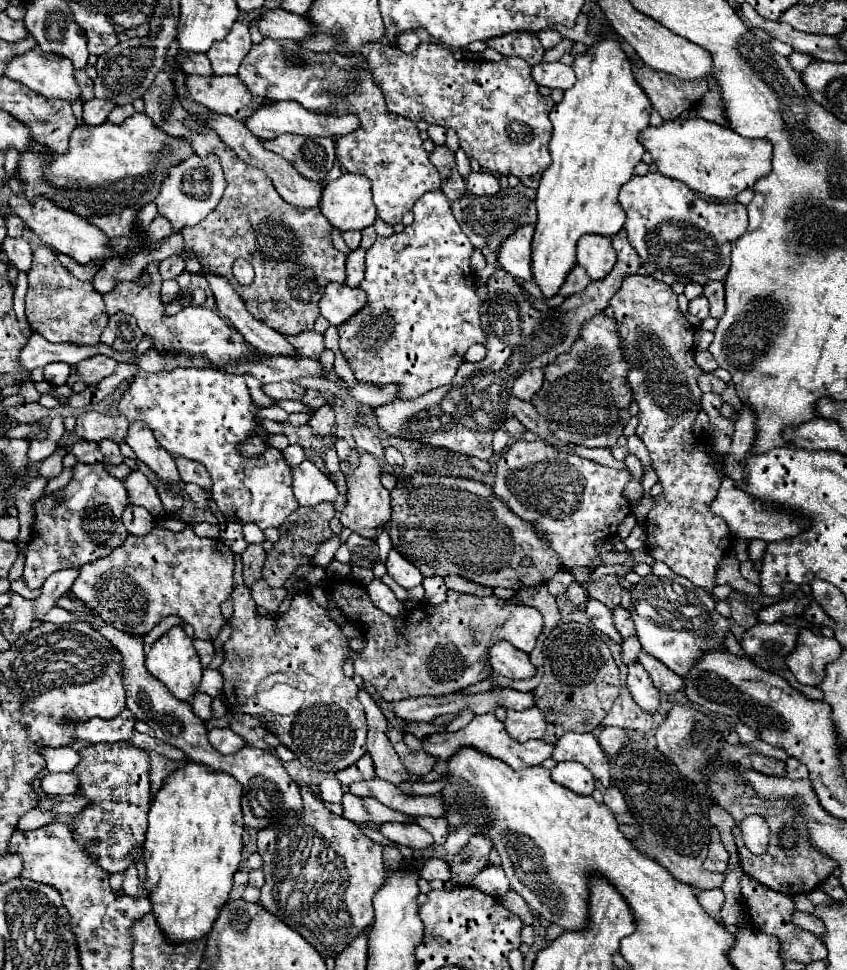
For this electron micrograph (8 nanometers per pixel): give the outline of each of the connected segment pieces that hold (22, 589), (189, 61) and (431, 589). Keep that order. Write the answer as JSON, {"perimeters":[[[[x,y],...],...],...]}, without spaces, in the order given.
{"perimeters":[[[[18,578],[18,580],[12,580],[10,582],[10,590],[12,592],[16,592],[16,594],[20,594],[22,598],[28,598],[28,600],[34,600],[34,598],[38,598],[40,596],[40,588],[38,590],[30,590],[28,586],[26,586],[26,582],[22,582],[22,578]]],[[[194,54],[194,58],[186,58],[186,62],[182,62],[182,68],[184,72],[190,76],[190,74],[198,74],[198,76],[212,76],[212,66],[210,66],[210,60],[206,54]]],[[[424,578],[422,586],[424,586],[424,590],[426,590],[424,602],[436,606],[436,604],[442,604],[442,602],[446,600],[448,588],[446,588],[446,584],[444,584],[442,578]]]]}

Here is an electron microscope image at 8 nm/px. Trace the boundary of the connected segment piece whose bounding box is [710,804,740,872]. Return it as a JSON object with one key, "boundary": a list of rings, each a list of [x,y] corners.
{"boundary":[[[716,804],[710,806],[710,822],[720,830],[724,848],[730,854],[730,864],[728,864],[728,872],[732,870],[740,870],[740,862],[738,862],[738,854],[736,854],[736,844],[732,838],[732,828],[734,828],[734,820],[730,818],[730,814],[722,808],[718,808]]]}

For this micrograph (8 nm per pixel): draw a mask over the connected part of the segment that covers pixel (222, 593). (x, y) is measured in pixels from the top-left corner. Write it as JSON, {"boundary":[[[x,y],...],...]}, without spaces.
{"boundary":[[[192,526],[178,532],[176,540],[168,540],[172,536],[172,532],[160,528],[144,538],[128,536],[112,554],[82,566],[72,594],[86,602],[104,622],[126,634],[144,636],[162,618],[180,616],[194,626],[196,638],[216,640],[226,624],[220,602],[232,594],[234,586],[234,552],[222,540],[198,538]]]}

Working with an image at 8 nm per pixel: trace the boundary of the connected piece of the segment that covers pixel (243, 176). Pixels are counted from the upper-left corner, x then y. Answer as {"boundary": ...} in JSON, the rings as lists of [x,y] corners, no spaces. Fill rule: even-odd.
{"boundary":[[[160,70],[152,82],[152,86],[142,96],[146,104],[146,114],[152,118],[156,126],[162,126],[162,132],[188,140],[196,154],[218,154],[222,158],[222,168],[226,170],[226,194],[222,202],[194,228],[186,230],[184,242],[188,248],[194,250],[196,258],[204,268],[214,270],[216,274],[222,274],[228,278],[228,282],[236,288],[236,292],[242,292],[242,298],[246,302],[246,308],[252,312],[254,318],[270,326],[272,330],[280,334],[300,334],[304,330],[314,330],[314,322],[320,316],[318,302],[324,296],[324,288],[330,282],[344,284],[346,272],[344,262],[346,256],[338,252],[332,244],[332,226],[322,216],[320,208],[314,210],[298,210],[296,206],[290,206],[280,198],[276,188],[272,186],[270,178],[260,170],[244,160],[240,160],[232,148],[228,148],[216,134],[216,130],[198,124],[196,128],[188,128],[186,120],[190,114],[182,108],[180,102],[174,102],[174,114],[162,122],[162,112],[158,106],[158,98],[162,96],[162,90],[172,90],[170,76],[166,70]],[[244,258],[252,264],[256,278],[272,278],[280,276],[280,290],[274,290],[266,296],[254,296],[246,294],[236,278],[232,276],[232,264],[234,260]]]}

